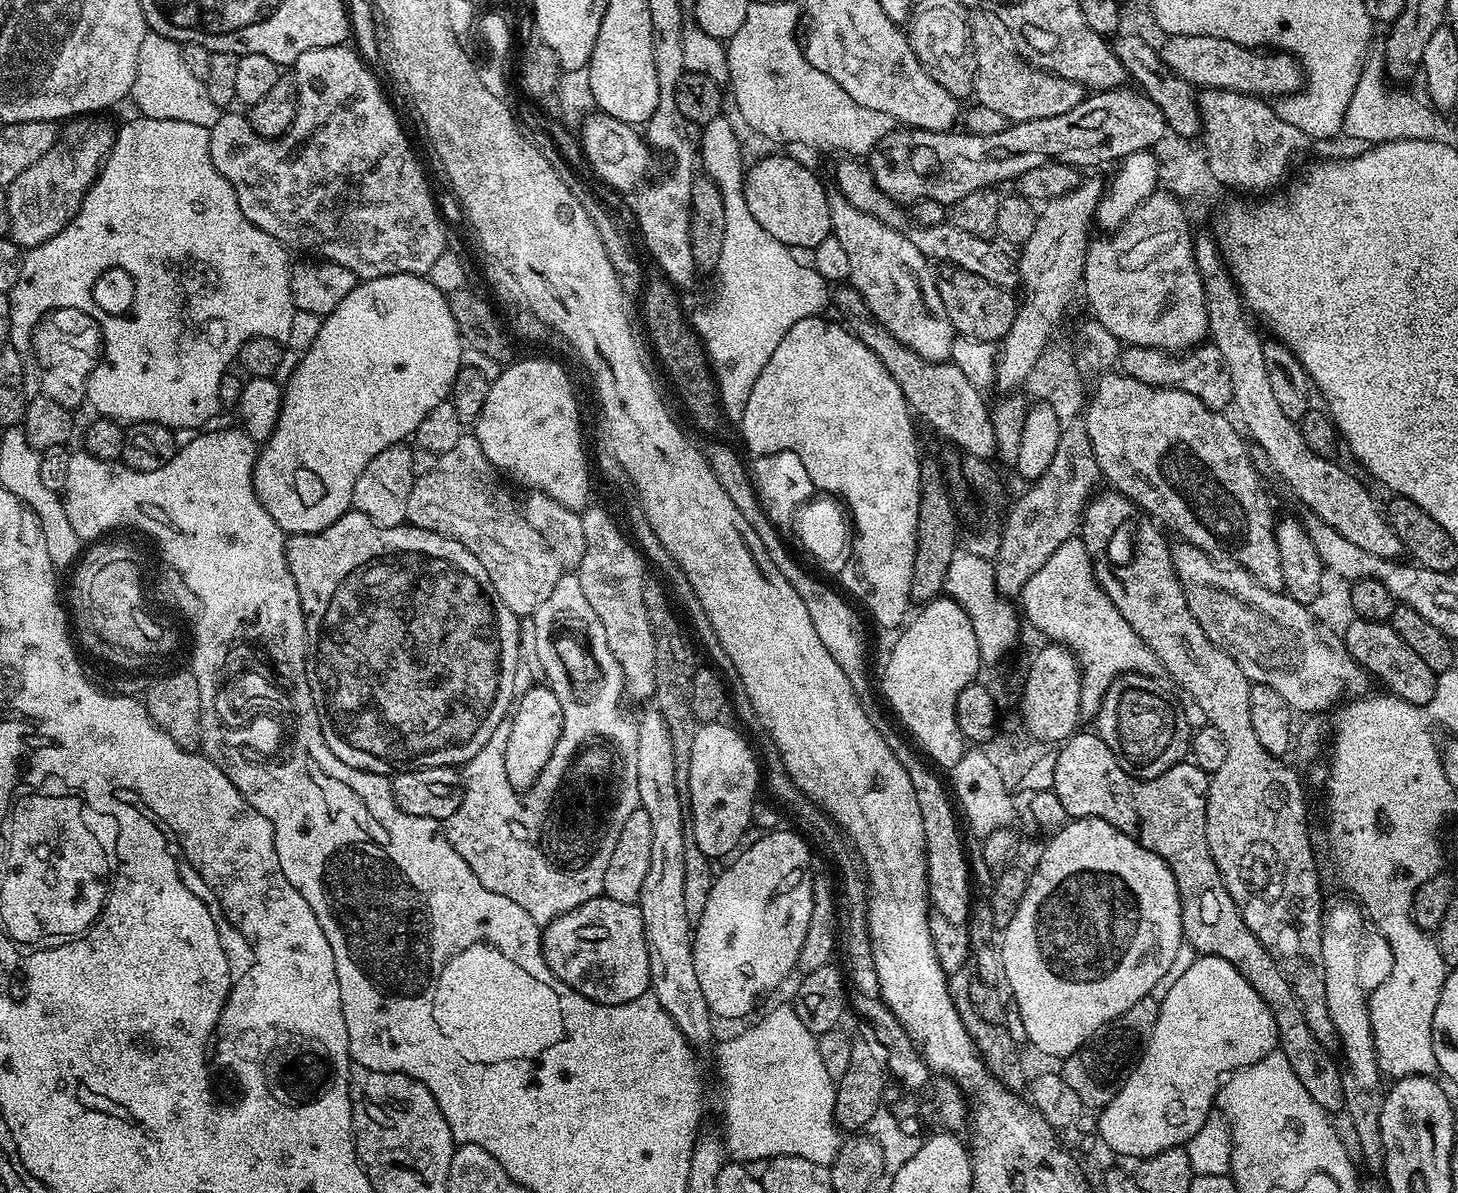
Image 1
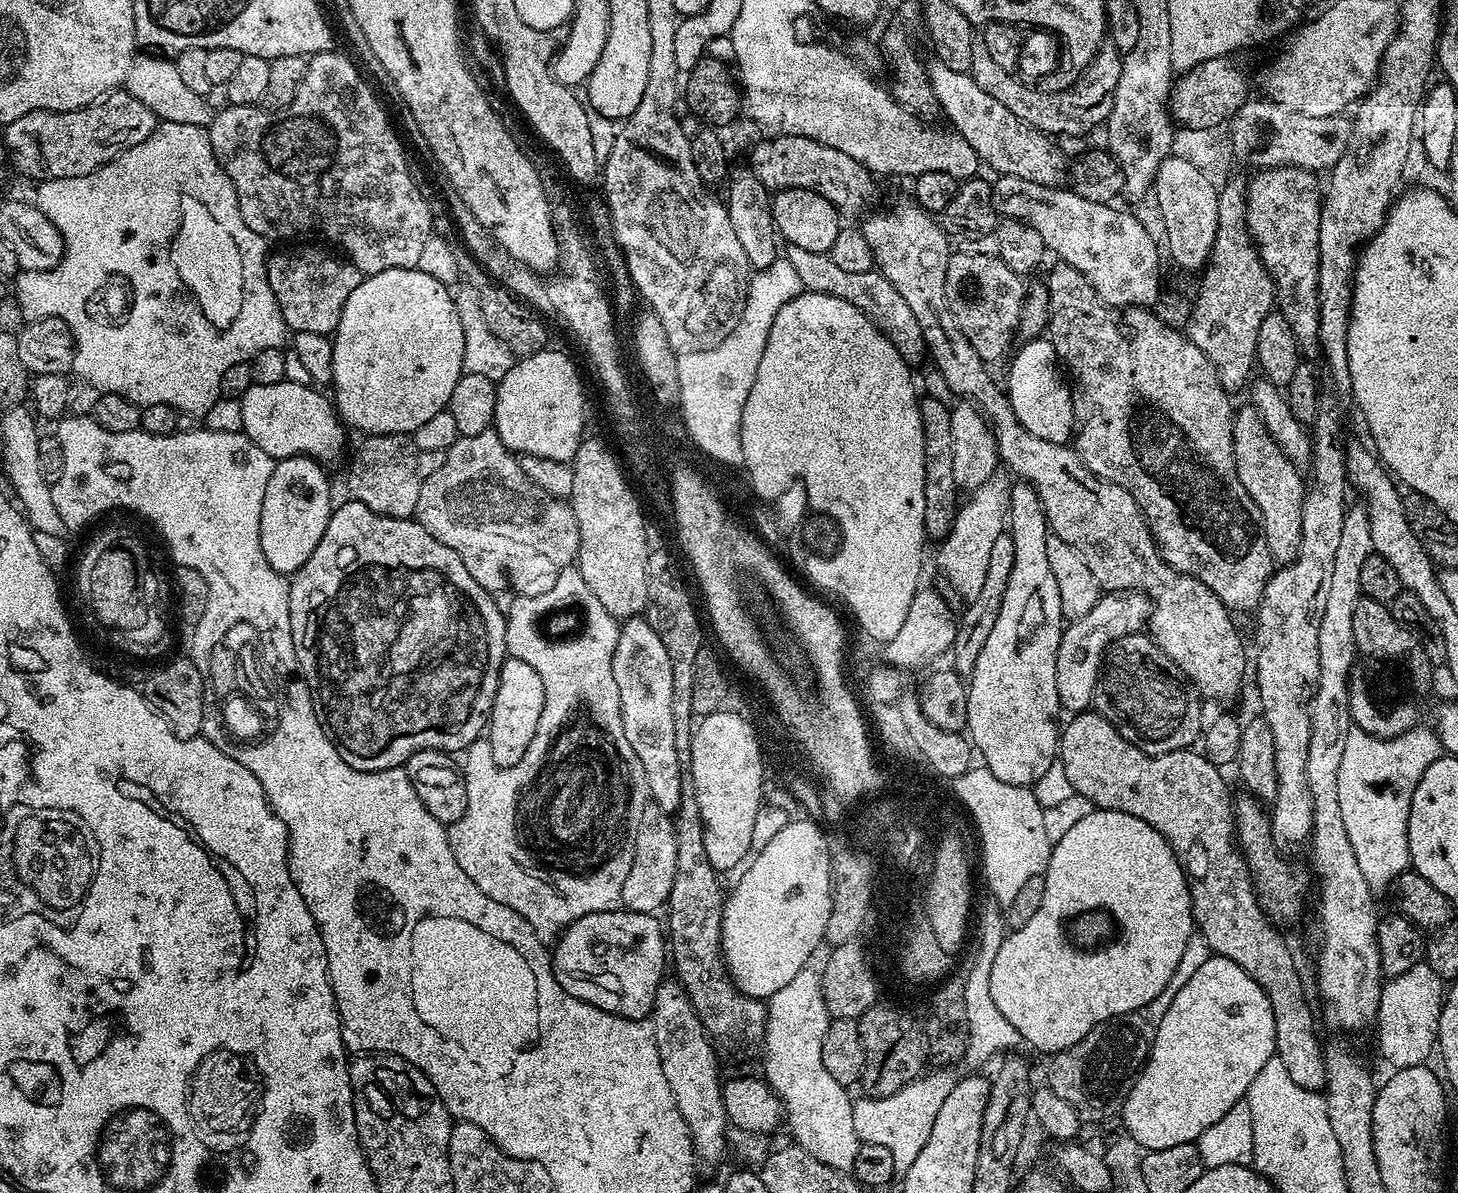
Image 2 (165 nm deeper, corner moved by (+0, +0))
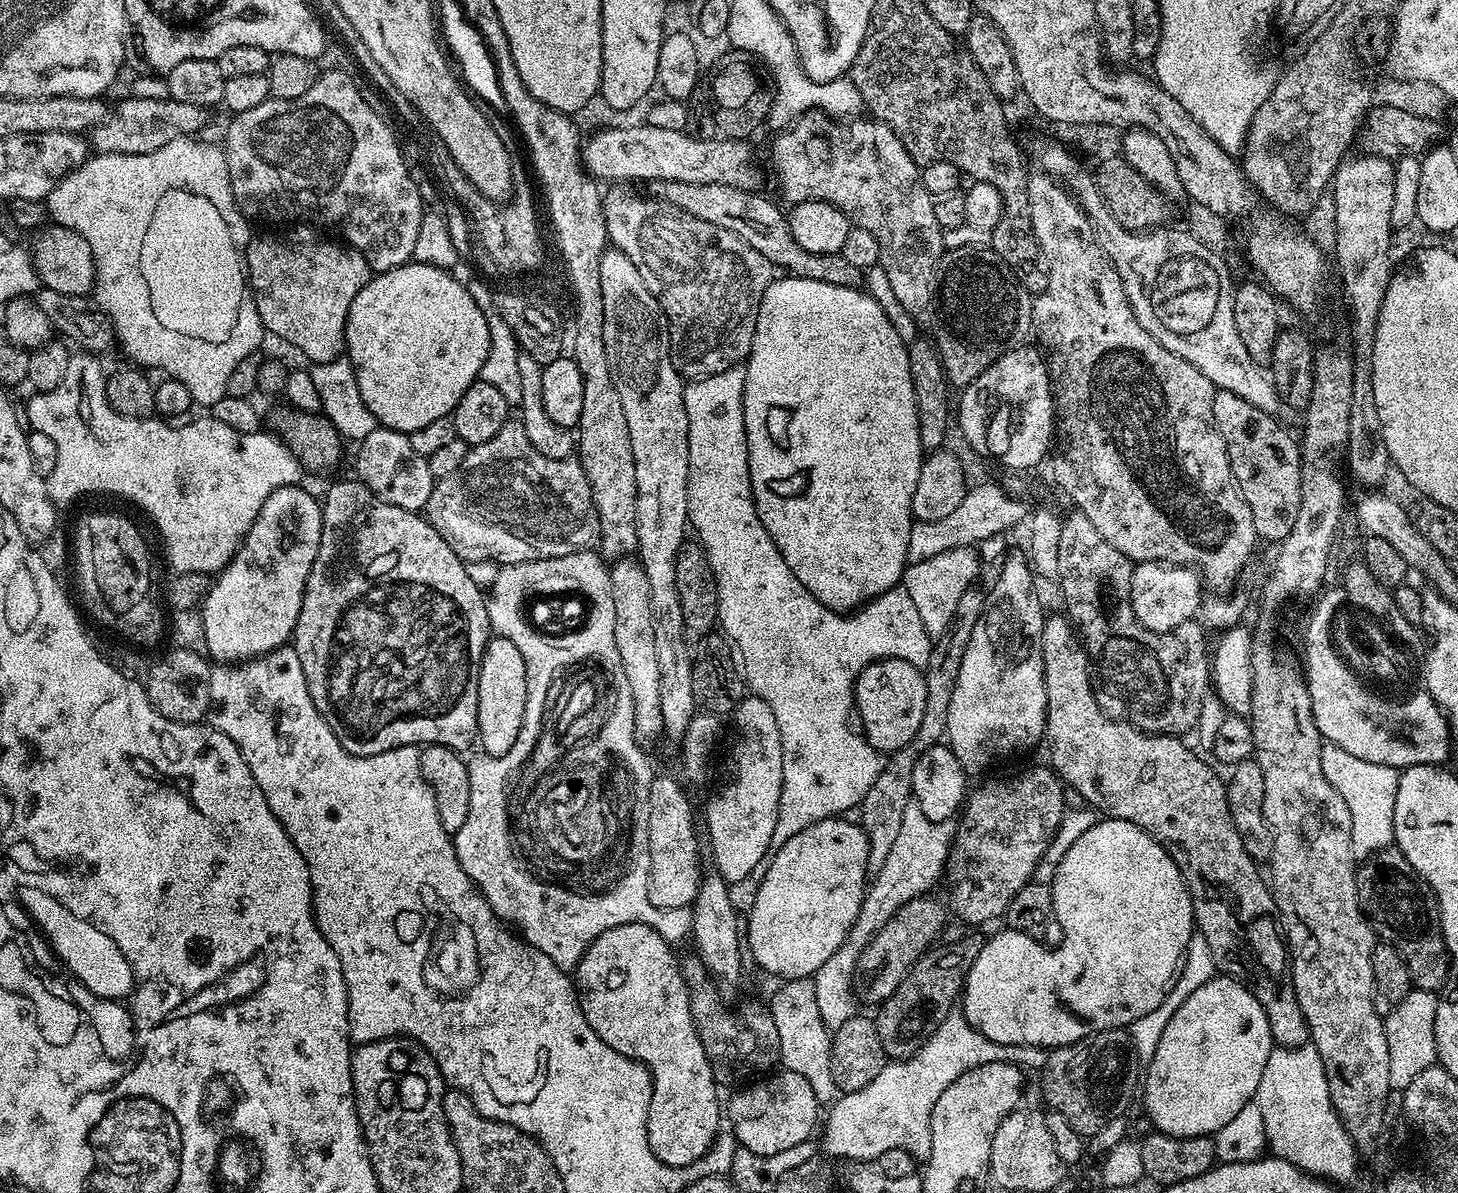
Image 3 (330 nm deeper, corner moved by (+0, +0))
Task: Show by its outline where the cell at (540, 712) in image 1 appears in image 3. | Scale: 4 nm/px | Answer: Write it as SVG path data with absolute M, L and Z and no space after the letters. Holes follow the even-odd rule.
M493 635L484 647L478 670L478 744L489 756L501 756L518 742L522 718L526 714L526 662L522 650L510 638Z

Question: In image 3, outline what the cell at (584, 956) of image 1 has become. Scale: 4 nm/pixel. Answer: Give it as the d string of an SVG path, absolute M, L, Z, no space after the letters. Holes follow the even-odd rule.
M623 924L607 928L584 952L584 957L579 960L574 969L574 987L576 994L580 998L580 1012L586 1018L586 1022L618 1054L622 1054L631 1060L639 1060L640 1063L648 1067L648 1073L652 1076L652 1093L650 1094L650 1110L648 1111L648 1141L652 1147L652 1152L664 1164L669 1164L675 1168L684 1168L687 1164L693 1164L695 1160L700 1160L708 1153L708 1147L715 1142L718 1133L721 1131L720 1120L722 1124L722 1100L716 1097L716 1088L718 1081L716 1075L712 1072L712 1061L709 1060L706 1050L700 1041L700 1035L696 1029L696 1023L690 1010L690 998L688 997L688 987L684 981L681 961L676 961L676 956L672 953L670 945L664 941L663 931L660 928L651 928L648 924Z

